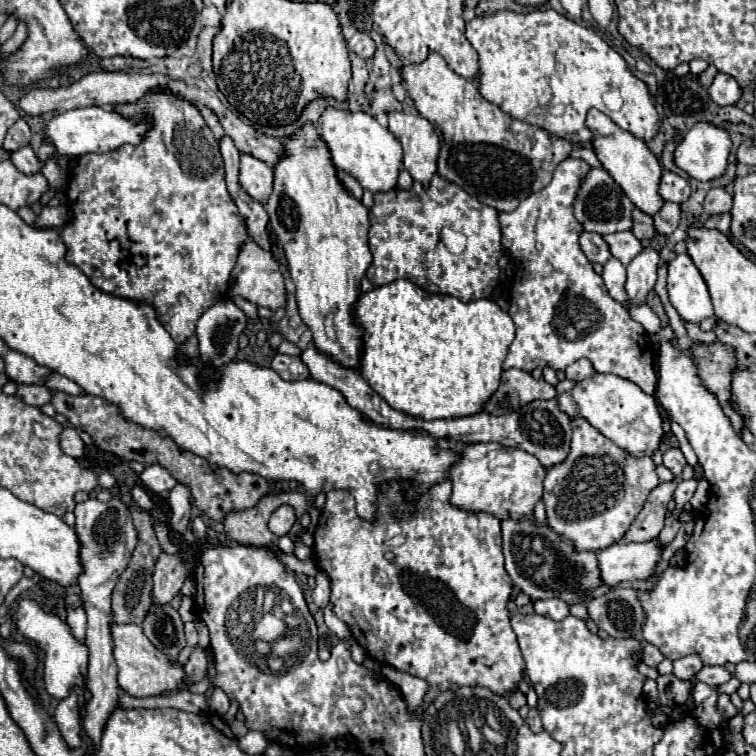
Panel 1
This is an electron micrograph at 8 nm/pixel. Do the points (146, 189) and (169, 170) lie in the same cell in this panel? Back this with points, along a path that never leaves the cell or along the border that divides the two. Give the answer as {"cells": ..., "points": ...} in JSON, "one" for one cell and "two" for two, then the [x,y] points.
{"cells":"one","points":[[154,179]]}

